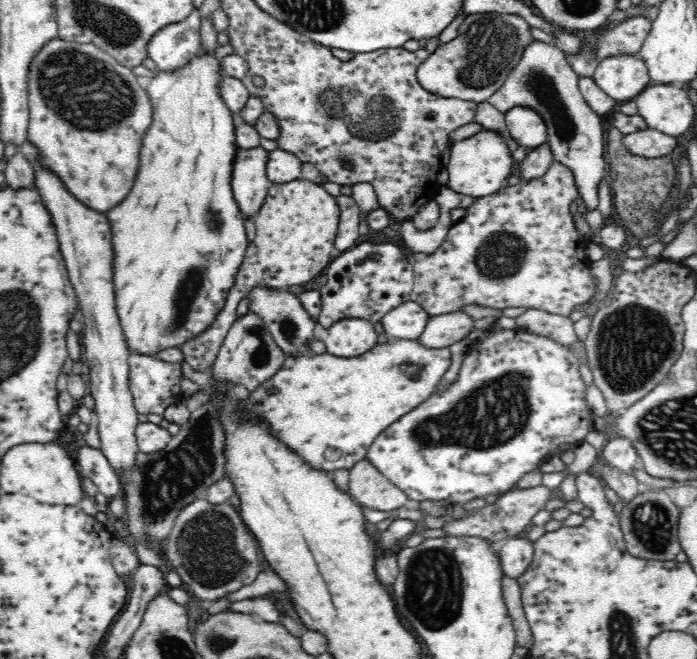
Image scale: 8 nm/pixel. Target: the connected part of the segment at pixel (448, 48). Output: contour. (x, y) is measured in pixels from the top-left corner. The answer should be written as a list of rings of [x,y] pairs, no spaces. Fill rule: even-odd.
[[[483,12],[466,15],[458,26],[458,36],[441,46],[418,67],[416,76],[422,88],[431,94],[442,98],[458,98],[466,102],[486,102],[492,94],[496,94],[504,82],[508,80],[510,72],[520,64],[522,56],[529,47],[532,47],[539,38],[530,33],[531,24],[524,16],[506,12]]]

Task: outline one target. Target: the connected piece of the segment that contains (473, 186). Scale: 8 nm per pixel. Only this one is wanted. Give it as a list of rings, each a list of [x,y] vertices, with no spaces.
[[[481,129],[469,138],[456,143],[449,155],[449,163],[446,166],[450,175],[448,188],[478,198],[495,194],[506,188],[507,180],[517,165],[506,139],[500,133],[490,129]]]

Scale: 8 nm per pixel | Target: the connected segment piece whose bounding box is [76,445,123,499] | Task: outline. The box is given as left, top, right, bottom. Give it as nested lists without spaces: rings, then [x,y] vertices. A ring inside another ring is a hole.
[[[86,445],[78,452],[76,466],[80,474],[92,479],[92,482],[98,487],[98,492],[102,492],[109,499],[123,497],[123,484],[99,449],[89,448]]]

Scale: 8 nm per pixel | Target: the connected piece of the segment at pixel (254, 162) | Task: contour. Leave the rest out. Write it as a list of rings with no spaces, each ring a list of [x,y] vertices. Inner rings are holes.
[[[261,145],[254,148],[239,149],[236,152],[236,158],[234,158],[232,191],[234,191],[234,197],[240,205],[242,214],[246,214],[250,218],[258,214],[266,200],[266,196],[268,196],[268,190],[273,186],[269,180],[268,171],[266,171],[268,160],[270,160],[270,151]]]

